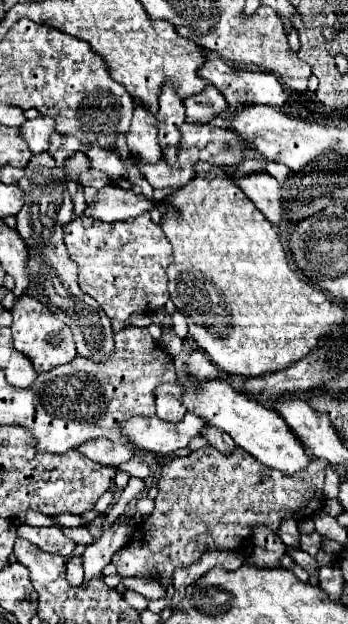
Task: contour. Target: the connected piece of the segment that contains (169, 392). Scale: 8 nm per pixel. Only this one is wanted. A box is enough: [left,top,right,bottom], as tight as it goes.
[154,382,186,422]

